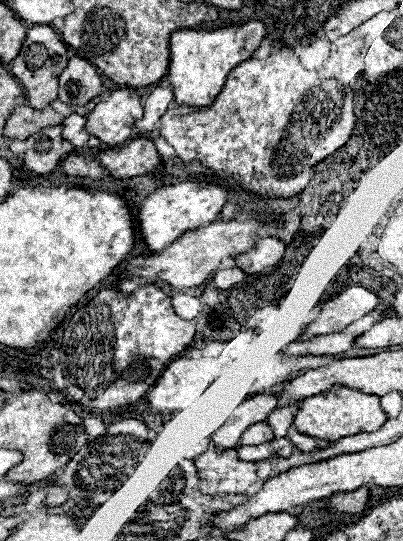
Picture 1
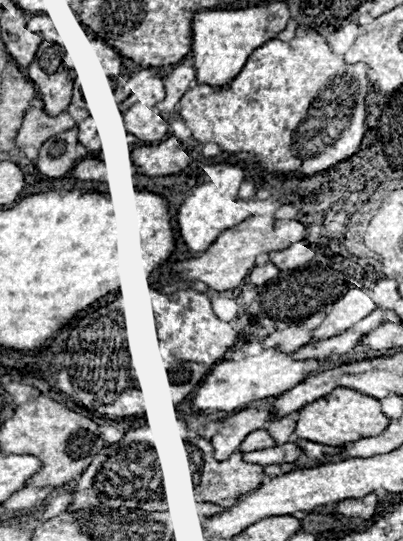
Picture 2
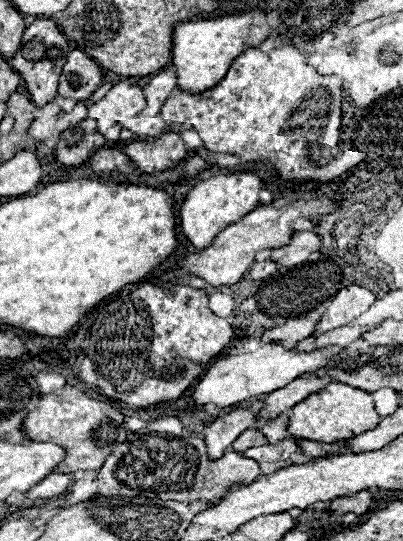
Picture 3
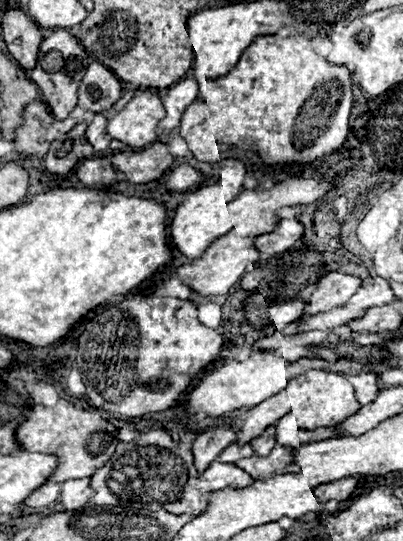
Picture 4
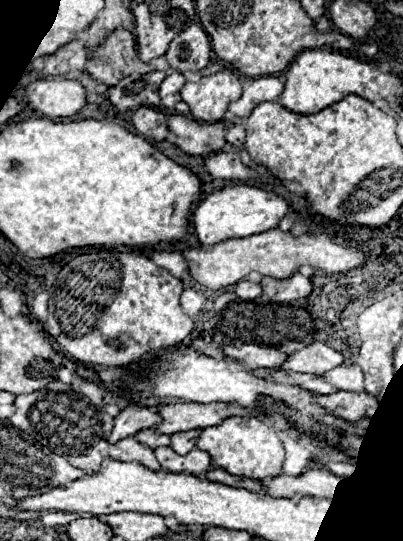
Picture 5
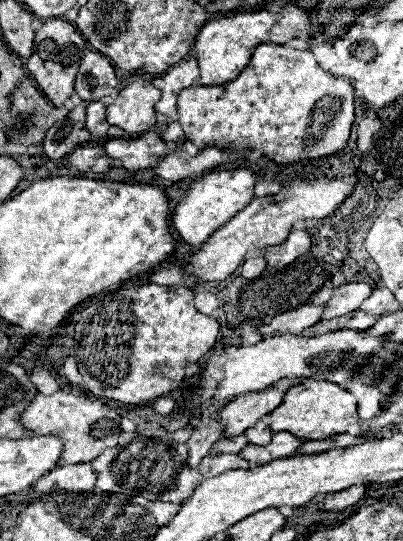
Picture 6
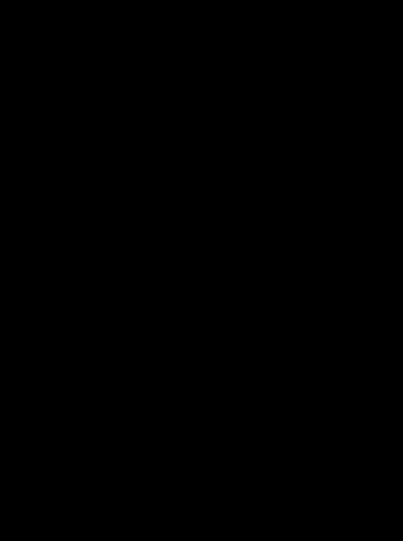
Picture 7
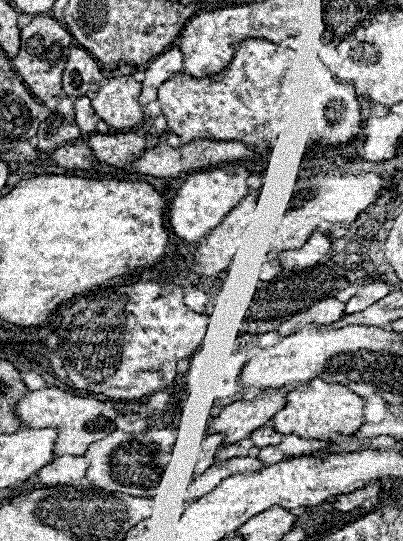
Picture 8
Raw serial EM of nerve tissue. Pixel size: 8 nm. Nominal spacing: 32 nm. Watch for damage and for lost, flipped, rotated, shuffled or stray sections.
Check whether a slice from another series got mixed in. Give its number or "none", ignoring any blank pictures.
none

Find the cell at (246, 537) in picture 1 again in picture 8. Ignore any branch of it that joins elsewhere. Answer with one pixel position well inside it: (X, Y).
(265, 531)

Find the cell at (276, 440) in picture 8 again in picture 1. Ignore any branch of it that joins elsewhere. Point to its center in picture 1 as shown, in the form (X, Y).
(283, 419)

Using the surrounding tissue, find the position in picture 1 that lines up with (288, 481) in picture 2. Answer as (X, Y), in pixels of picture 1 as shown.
(287, 476)

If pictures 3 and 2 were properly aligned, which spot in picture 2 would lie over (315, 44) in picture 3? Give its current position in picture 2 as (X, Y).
(339, 33)

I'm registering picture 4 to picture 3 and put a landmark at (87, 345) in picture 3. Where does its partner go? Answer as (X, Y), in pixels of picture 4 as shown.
(76, 356)

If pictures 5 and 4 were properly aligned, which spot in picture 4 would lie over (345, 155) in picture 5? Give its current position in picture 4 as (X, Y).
(277, 92)

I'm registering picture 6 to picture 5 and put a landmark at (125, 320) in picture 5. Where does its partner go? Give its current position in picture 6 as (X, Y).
(154, 348)

